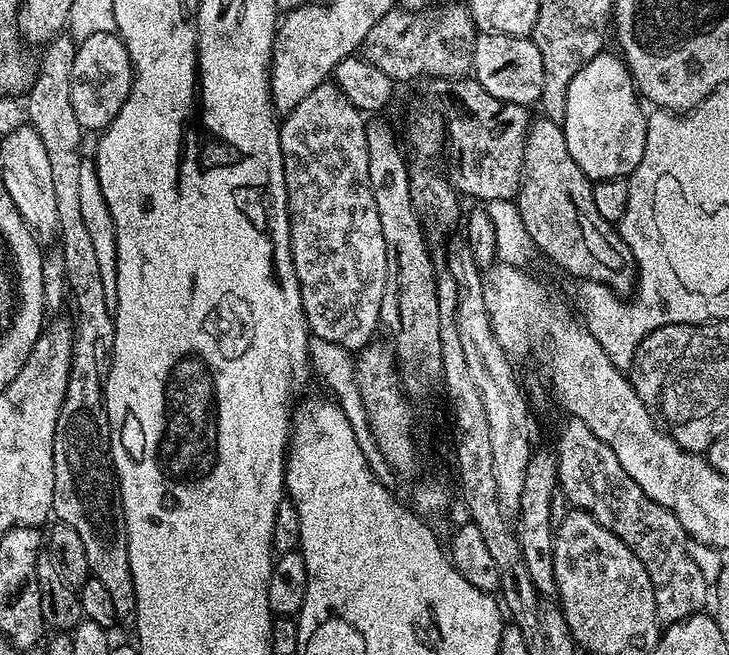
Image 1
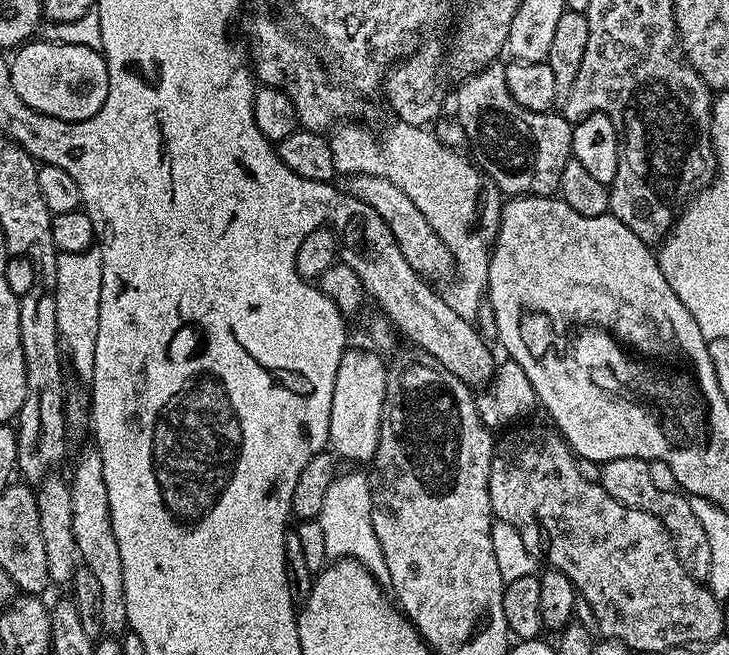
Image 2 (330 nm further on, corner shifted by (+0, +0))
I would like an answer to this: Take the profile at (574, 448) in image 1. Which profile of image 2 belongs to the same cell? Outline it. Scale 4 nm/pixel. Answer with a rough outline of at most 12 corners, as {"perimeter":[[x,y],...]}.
{"perimeter":[[607,460],[598,482],[666,526],[682,566],[710,574],[710,538],[688,496],[658,490],[650,463]]}

